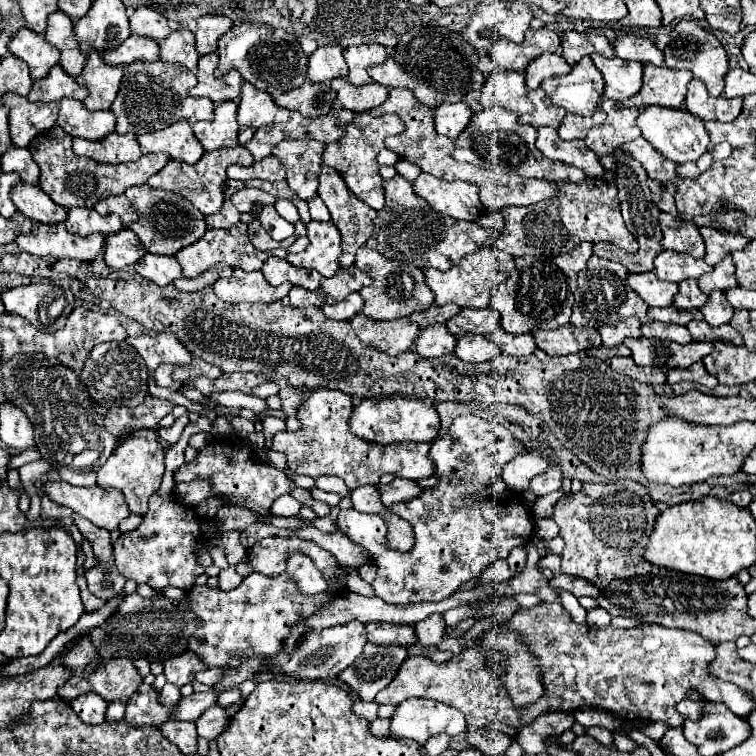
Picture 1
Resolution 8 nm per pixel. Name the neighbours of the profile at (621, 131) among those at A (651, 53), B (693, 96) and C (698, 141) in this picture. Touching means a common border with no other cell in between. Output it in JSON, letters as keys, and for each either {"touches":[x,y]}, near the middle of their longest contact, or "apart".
{"A":"apart","B":"apart","C":{"touches":[637,123]}}

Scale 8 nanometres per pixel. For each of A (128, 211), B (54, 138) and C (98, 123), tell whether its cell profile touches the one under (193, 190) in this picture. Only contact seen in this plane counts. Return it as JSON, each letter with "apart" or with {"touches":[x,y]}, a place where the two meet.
{"A":"apart","B":{"touches":[157,171]},"C":"apart"}

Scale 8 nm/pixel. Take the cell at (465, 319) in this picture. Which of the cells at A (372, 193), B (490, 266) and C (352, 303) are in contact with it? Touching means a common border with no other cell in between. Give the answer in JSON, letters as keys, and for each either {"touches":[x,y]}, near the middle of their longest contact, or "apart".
{"A":"apart","B":{"touches":[474,308]},"C":"apart"}

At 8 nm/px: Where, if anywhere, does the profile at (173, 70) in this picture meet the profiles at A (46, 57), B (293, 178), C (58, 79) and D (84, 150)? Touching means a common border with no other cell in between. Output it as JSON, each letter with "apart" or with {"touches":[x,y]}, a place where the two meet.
{"A":"apart","B":"apart","C":"apart","D":{"touches":[125,133]}}

